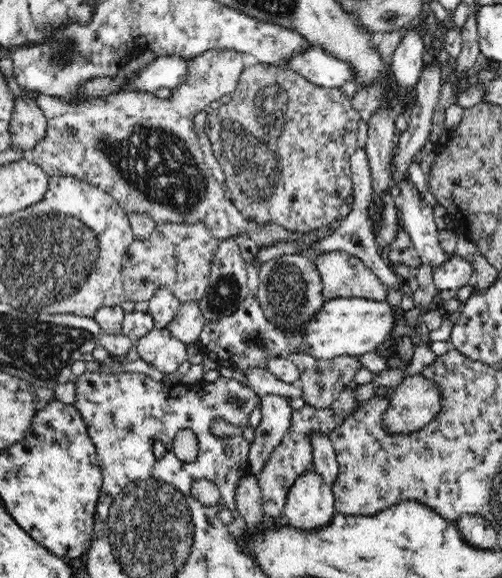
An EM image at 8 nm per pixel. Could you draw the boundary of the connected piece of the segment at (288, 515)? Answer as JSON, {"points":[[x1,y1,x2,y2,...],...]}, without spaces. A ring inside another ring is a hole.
{"points":[[314,468,307,469,288,488,282,520,301,529,317,528,335,514,334,506,332,487]]}

